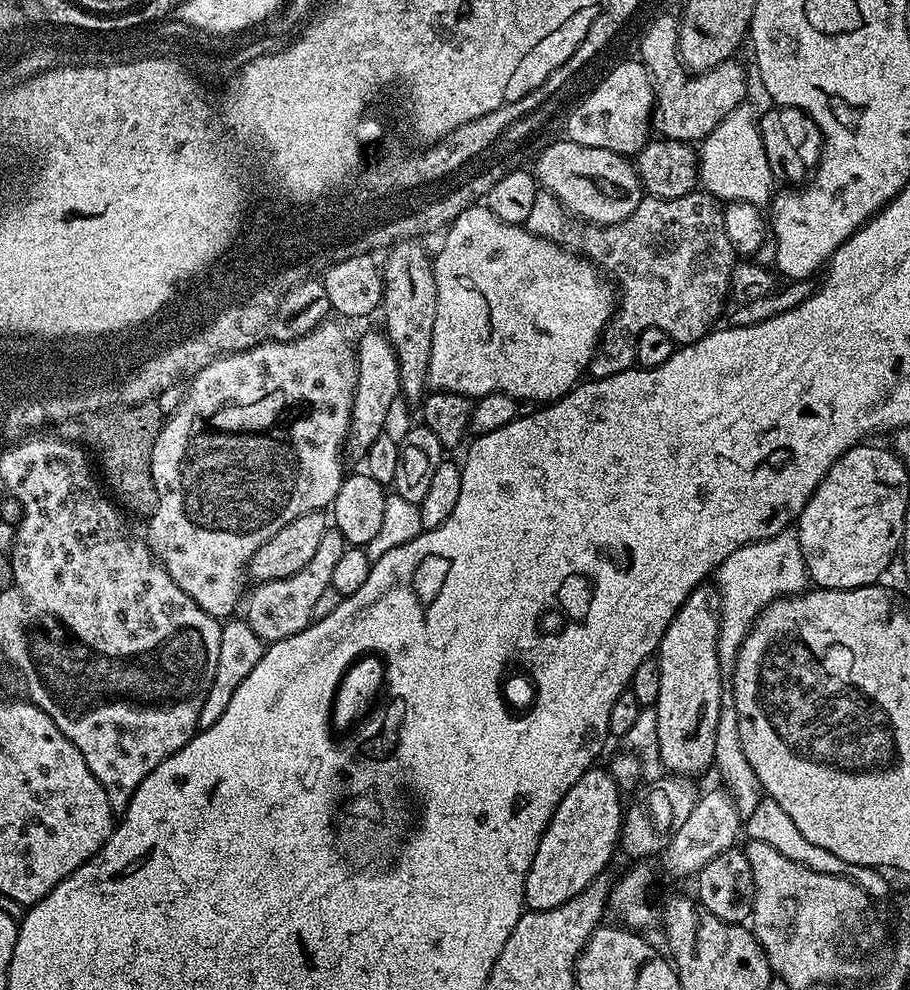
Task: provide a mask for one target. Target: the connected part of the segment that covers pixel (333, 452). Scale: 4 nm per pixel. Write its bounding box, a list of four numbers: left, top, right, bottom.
[146,318,356,618]

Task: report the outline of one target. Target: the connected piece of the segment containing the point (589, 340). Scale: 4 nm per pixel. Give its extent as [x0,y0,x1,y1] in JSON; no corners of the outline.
[428,206,614,402]

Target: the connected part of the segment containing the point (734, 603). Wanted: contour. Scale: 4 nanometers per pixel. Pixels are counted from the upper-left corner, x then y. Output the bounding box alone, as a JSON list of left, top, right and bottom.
[715,530,810,654]

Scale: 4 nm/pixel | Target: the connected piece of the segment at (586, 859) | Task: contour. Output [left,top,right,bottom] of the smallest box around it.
[525,766,622,912]

